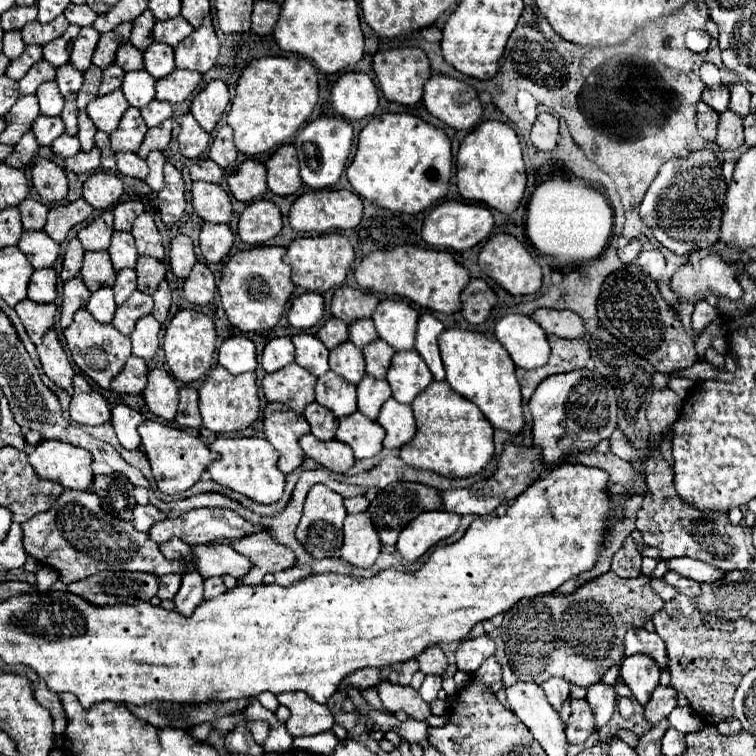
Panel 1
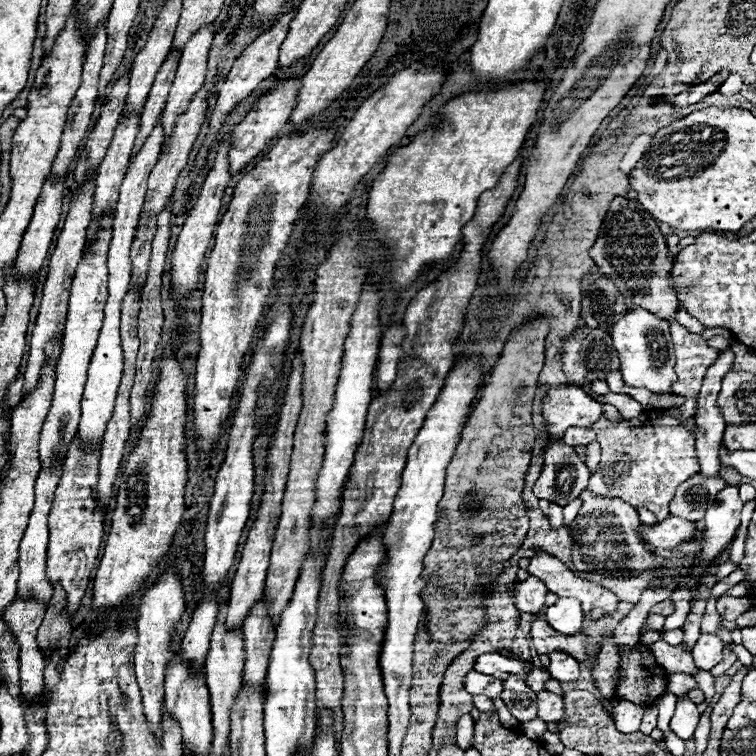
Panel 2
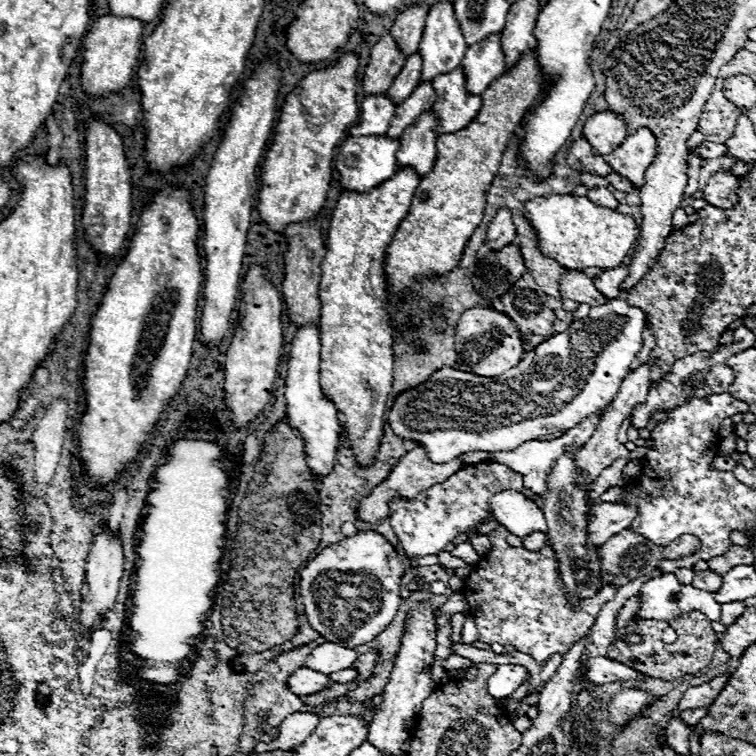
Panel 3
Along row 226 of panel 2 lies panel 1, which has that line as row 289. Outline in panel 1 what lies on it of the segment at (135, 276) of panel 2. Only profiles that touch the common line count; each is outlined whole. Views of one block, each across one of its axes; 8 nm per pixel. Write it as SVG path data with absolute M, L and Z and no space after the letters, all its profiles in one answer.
M138 256L136 276L138 276L138 290L144 294L154 294L158 284L164 280L164 264L150 256Z

